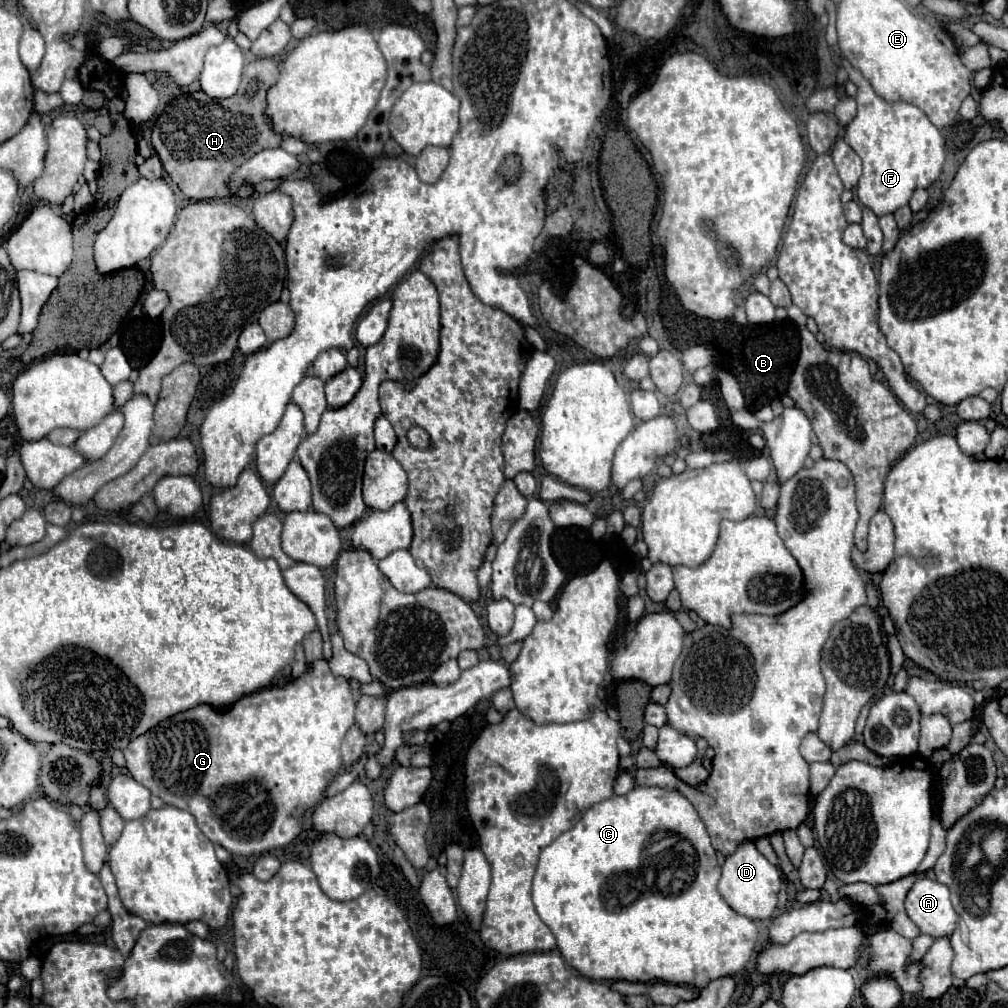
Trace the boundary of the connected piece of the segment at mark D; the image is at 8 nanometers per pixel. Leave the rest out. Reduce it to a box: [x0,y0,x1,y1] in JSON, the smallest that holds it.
[719,841,781,919]

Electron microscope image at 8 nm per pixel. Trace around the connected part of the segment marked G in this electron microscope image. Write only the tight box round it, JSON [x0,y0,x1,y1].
[123,659,355,855]

